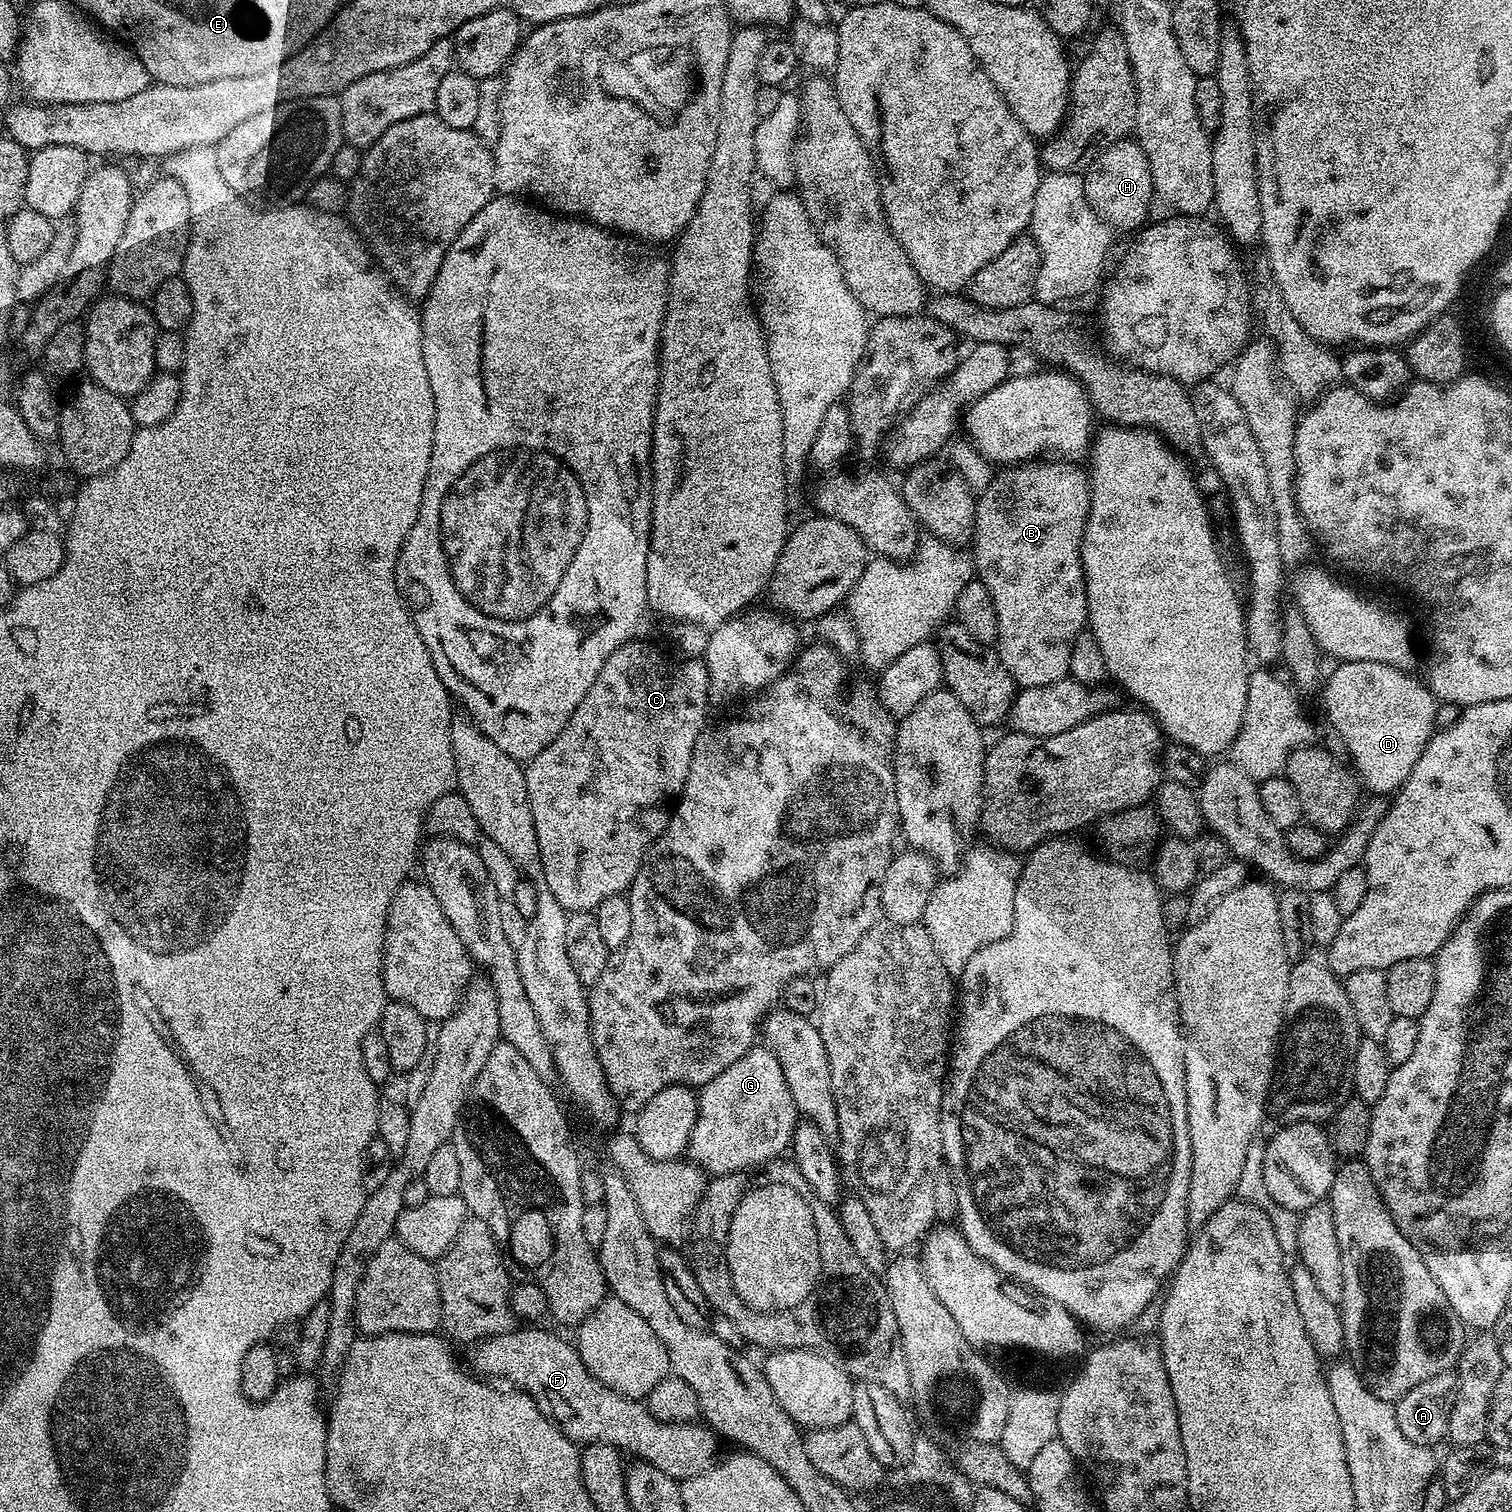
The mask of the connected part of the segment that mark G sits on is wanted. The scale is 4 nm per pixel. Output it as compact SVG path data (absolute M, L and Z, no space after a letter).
M756 1046L745 1052L742 1058L738 1058L738 1062L722 1070L718 1078L703 1085L699 1089L698 1099L700 1109L696 1111L687 1155L699 1164L705 1173L723 1174L749 1170L748 1168L754 1167L755 1164L756 1167L763 1166L767 1160L781 1155L791 1145L792 1132L798 1123L796 1103L790 1094L790 1086L786 1082L786 1074L782 1074L778 1058L766 1046Z

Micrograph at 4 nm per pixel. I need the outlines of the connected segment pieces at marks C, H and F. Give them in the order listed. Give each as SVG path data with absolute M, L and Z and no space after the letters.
M640 638L627 640L622 646L606 658L602 670L598 670L598 678L594 678L594 686L586 690L586 698L578 702L578 710L570 714L566 726L537 754L527 761L524 768L524 781L530 798L530 810L534 814L534 834L538 838L538 850L542 870L546 878L546 886L554 898L569 912L590 912L607 896L618 896L627 893L632 887L632 880L638 874L641 862L644 861L644 853L652 847L658 837L664 833L670 819L670 805L679 797L680 791L690 770L694 742L698 742L701 732L706 727L704 715L708 712L708 696L710 697L710 685L708 682L708 666L700 658L681 658L671 660L663 656L652 644L643 644Z
M1125 138L1102 150L1102 154L1098 154L1098 158L1094 158L1094 162L1083 173L1082 183L1085 200L1109 229L1139 229L1149 219L1148 211L1154 201L1150 162L1135 139Z
M544 1326L520 1327L511 1332L503 1332L500 1336L492 1336L489 1340L479 1341L471 1349L471 1352L473 1351L471 1371L481 1378L495 1378L500 1382L507 1382L513 1389L527 1392L528 1397L540 1407L540 1413L547 1416L569 1440L577 1445L613 1444L615 1448L625 1453L633 1452L636 1458L643 1463L653 1464L658 1470L662 1470L662 1474L674 1478L677 1482L701 1476L707 1468L712 1467L717 1459L716 1440L718 1441L718 1436L708 1427L707 1423L671 1424L656 1420L654 1414L650 1414L641 1401L631 1400L630 1397L623 1396L620 1392L603 1384L598 1378L594 1378L594 1374L586 1370L579 1352L569 1341L567 1344L562 1337L540 1328Z

